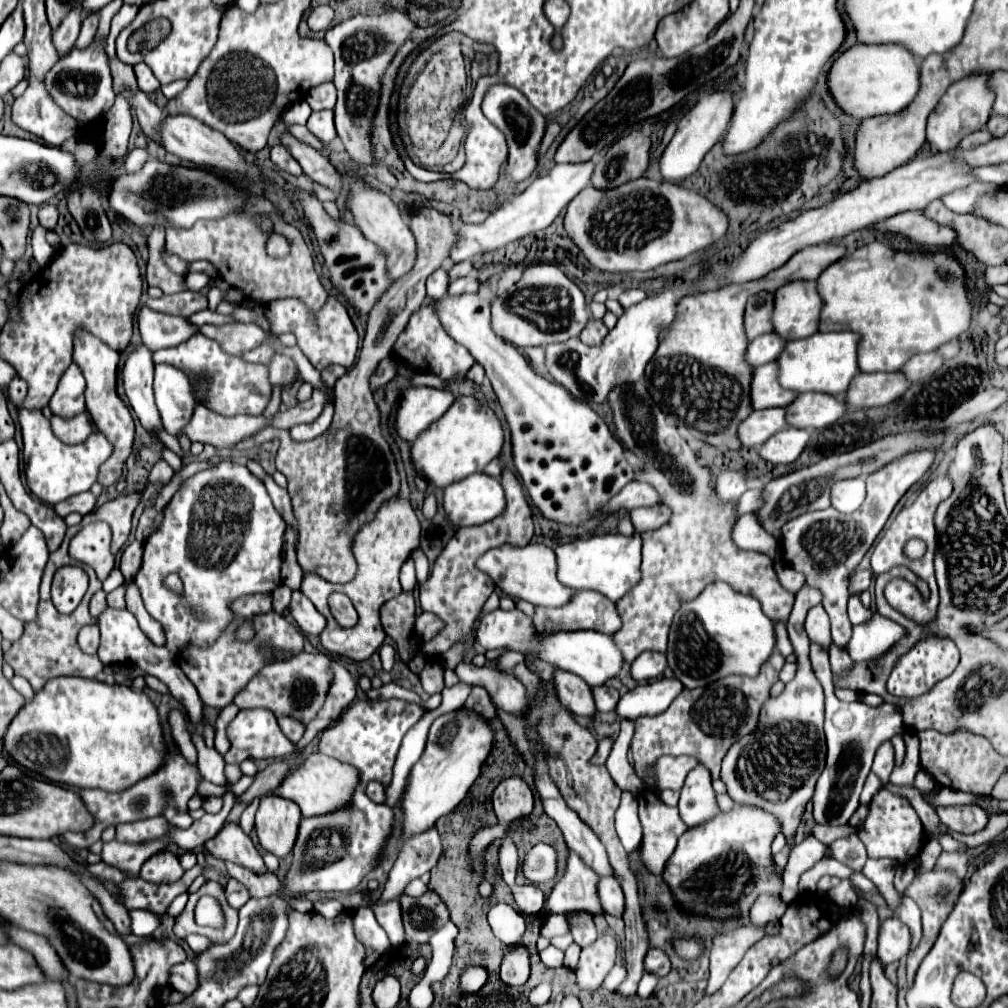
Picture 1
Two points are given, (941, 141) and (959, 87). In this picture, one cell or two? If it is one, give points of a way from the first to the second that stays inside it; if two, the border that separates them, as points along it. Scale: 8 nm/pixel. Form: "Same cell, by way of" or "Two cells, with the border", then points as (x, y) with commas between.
Same cell, by way of (953, 100)

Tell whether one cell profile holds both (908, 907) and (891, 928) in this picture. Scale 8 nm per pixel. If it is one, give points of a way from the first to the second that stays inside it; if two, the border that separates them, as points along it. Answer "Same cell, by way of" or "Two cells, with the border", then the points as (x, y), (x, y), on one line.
Two cells, with the border (894, 915), (897, 916), (897, 918), (900, 919), (902, 923), (904, 923), (904, 925), (907, 925), (910, 928), (910, 933), (912, 934), (912, 949)

